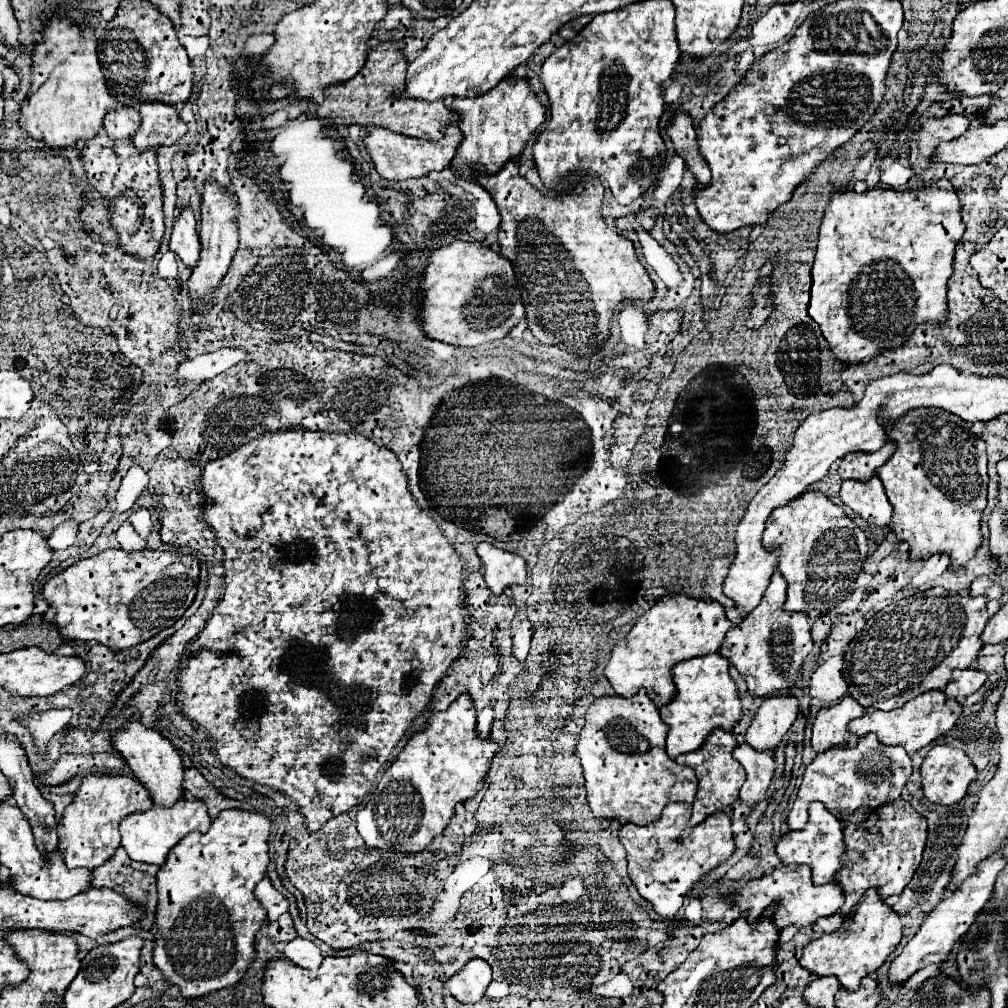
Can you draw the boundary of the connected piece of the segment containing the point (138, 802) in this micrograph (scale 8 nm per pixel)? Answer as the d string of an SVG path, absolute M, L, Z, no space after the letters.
M88 774L84 776L74 802L64 810L62 820L58 824L58 836L60 836L60 850L64 854L66 866L68 868L98 868L102 866L120 846L120 832L118 824L124 816L132 812L142 812L152 806L152 798L144 784L140 784L132 776L112 776L112 774L102 774L94 776Z

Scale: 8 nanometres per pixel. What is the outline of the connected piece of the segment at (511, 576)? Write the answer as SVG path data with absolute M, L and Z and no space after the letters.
M480 542L476 546L476 554L482 562L482 576L486 586L494 594L502 594L506 586L524 584L526 582L526 562L520 554L512 554L492 546L490 542Z

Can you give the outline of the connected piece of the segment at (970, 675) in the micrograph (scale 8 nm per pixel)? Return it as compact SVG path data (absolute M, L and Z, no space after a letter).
M954 670L948 686L944 688L944 694L948 698L958 698L958 700L966 698L976 690L980 690L986 678L988 678L986 672L980 672L980 670Z

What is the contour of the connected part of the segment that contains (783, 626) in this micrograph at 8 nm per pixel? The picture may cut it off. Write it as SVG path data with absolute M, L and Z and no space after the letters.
M774 570L762 602L738 626L728 630L724 644L718 650L746 678L748 690L754 696L764 698L774 694L788 694L798 678L798 668L802 660L812 650L808 616L798 612L798 624L794 624L792 622L794 614L782 610L784 600L786 600L786 582L782 574Z

